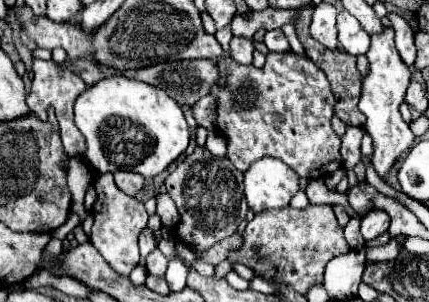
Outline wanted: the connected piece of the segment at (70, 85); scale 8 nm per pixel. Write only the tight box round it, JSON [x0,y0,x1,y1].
[30,59,86,157]

